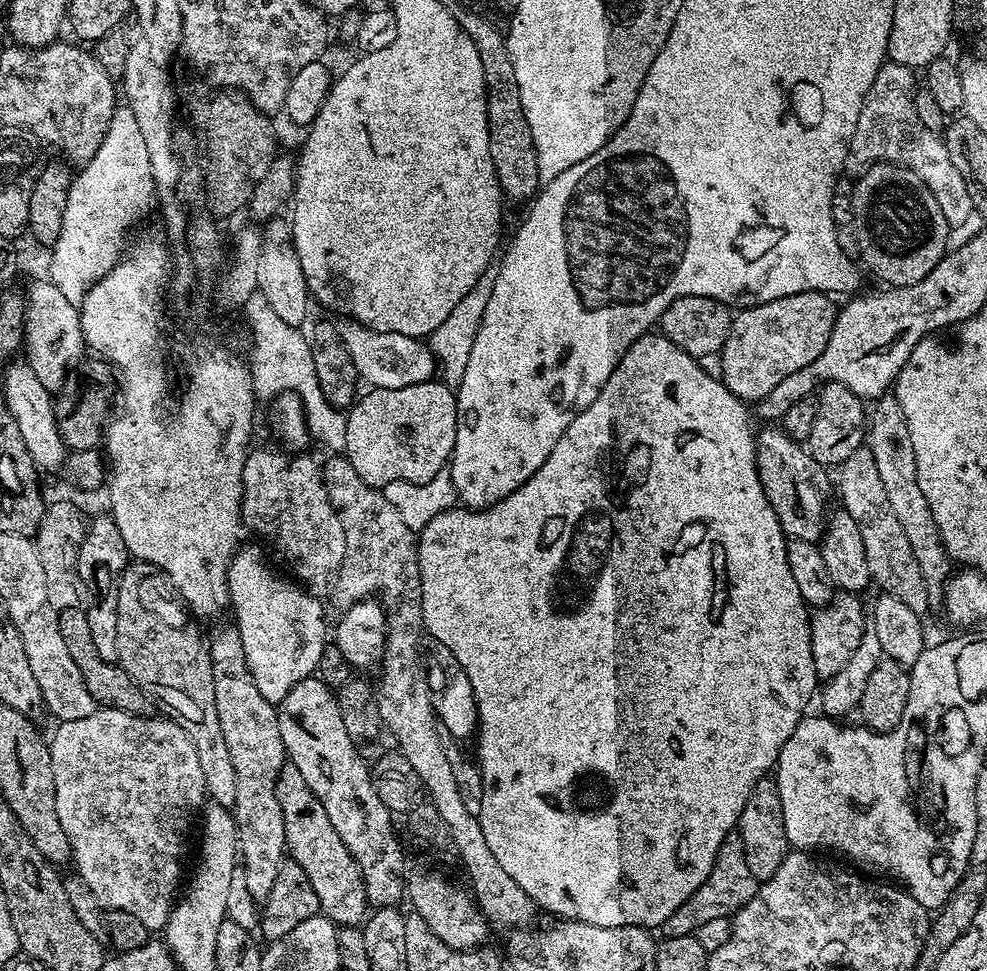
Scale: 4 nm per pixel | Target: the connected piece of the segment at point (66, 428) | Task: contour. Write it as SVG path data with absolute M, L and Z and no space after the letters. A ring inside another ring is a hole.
M103 358L92 359L96 360L85 359L75 365L74 371L65 379L63 388L59 389L54 400L56 425L64 439L65 449L72 452L101 447L118 395L118 376L113 365Z

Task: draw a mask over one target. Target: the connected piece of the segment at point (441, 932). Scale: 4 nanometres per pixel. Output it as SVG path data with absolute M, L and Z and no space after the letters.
M416 872L407 877L406 896L409 901L412 899L411 907L426 922L426 926L430 926L430 930L434 930L446 946L475 950L487 941L484 939L490 929L489 921L467 887L459 888L436 872Z

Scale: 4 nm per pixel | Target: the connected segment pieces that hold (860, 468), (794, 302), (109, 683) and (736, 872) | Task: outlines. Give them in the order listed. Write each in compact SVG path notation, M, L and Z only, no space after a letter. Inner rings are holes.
M866 446L854 450L854 454L850 454L850 458L839 465L838 472L839 503L858 524L866 560L869 562L869 574L875 587L880 587L881 593L900 599L905 606L910 606L910 610L914 610L914 614L923 617L930 608L926 578L922 578L922 570L918 570L918 558L914 558L914 550L906 539L906 534L902 534L902 526L898 523L898 518L894 518L894 510L890 510L890 498L886 498L886 486L882 486L874 454L870 454Z
M803 292L790 294L786 298L774 298L774 302L762 302L749 308L739 309L733 315L730 334L724 343L724 349L718 353L720 360L719 379L730 390L730 394L745 402L758 402L778 386L789 374L810 366L822 350L826 350L826 342L830 342L830 330L834 330L837 305L832 305L833 297L823 292Z
M83 607L67 608L59 612L59 629L62 630L62 638L66 647L70 649L70 658L74 658L78 670L82 670L82 682L86 682L86 690L96 700L97 705L106 708L121 708L132 712L135 716L153 715L152 700L143 687L130 678L130 674L120 667L119 663L102 658L94 646L90 635L90 622L87 611Z
M734 831L722 842L706 882L702 882L699 890L690 894L690 898L686 898L686 902L682 902L682 906L678 906L678 910L674 910L670 918L666 918L666 922L662 925L663 935L670 938L690 936L695 934L698 926L703 926L713 918L735 916L739 908L746 906L746 902L750 902L750 898L756 896L757 887L758 881L754 878L754 874L750 874L750 866L746 862L746 850L742 848L740 833Z

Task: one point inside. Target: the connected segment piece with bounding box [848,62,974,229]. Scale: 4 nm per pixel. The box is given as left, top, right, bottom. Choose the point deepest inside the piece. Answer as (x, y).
(888, 130)

